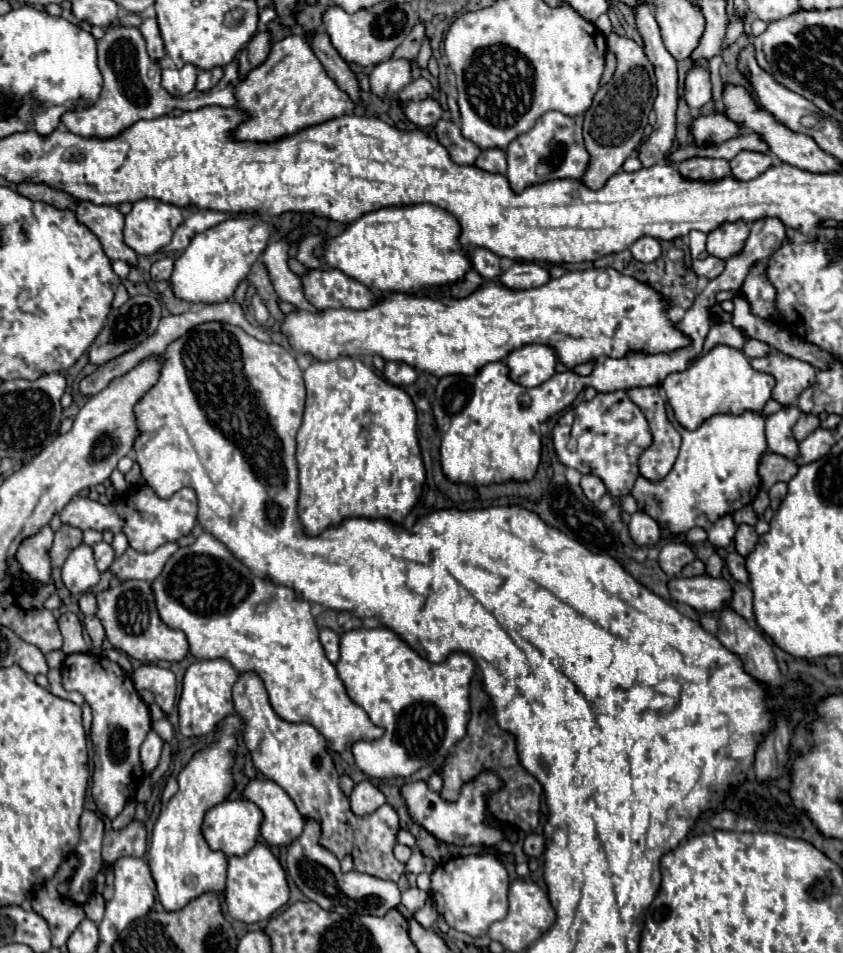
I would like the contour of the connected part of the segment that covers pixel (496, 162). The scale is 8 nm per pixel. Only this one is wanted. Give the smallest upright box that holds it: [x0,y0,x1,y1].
[476,148,506,174]

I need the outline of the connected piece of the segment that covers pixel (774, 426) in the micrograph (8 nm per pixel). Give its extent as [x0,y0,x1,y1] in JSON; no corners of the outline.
[766,406,800,460]

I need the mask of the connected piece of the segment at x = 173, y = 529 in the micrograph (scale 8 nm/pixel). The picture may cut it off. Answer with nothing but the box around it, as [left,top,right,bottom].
[60,486,196,552]

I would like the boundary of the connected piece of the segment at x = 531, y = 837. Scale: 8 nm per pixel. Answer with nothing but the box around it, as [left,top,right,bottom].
[524,834,544,856]

